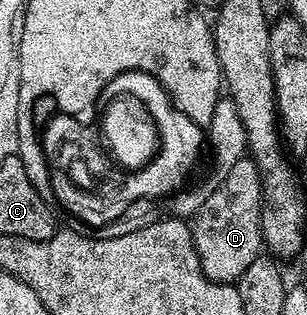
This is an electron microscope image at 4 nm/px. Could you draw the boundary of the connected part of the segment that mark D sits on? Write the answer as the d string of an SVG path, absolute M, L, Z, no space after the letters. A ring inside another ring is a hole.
M243 158L231 167L225 181L213 188L211 197L194 217L191 225L200 265L209 280L216 280L219 284L239 281L246 266L250 266L250 262L261 255L265 247L262 234L263 205L264 191L256 161Z

